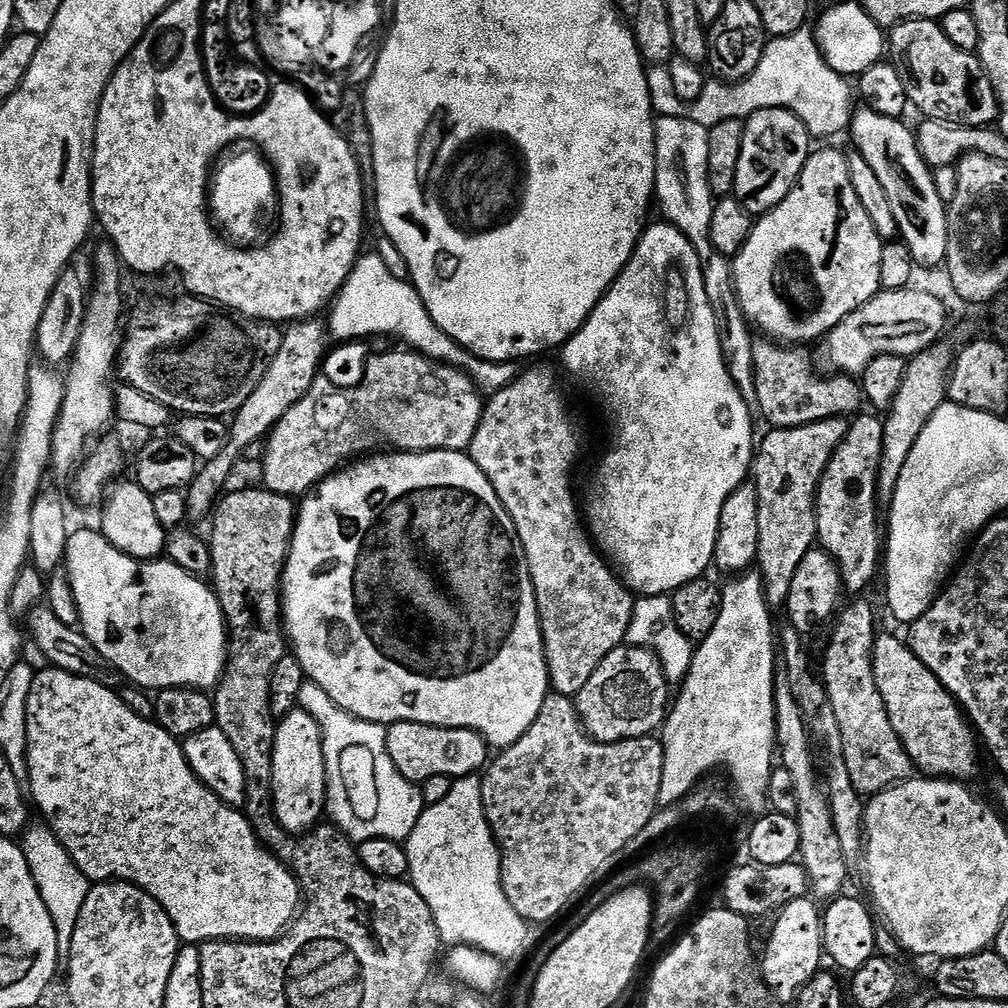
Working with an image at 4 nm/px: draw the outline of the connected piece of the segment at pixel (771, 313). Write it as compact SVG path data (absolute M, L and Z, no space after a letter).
M824 148L816 152L808 161L803 161L802 171L797 175L796 186L790 190L788 197L771 212L763 213L762 218L755 221L748 244L742 246L738 258L732 260L732 285L736 287L740 307L746 310L746 319L755 331L763 334L773 342L808 342L827 337L832 327L842 322L844 316L849 316L858 310L870 298L874 298L880 282L880 249L882 241L874 230L874 222L870 222L870 214L862 210L862 202L858 202L858 194L854 194L854 182L850 182L847 155L836 148Z

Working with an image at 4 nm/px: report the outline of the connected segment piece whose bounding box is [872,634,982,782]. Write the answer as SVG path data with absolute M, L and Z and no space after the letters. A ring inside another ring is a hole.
M877 635L872 651L874 666L874 682L878 686L878 694L882 694L882 702L886 706L886 714L890 718L890 726L898 734L906 754L910 754L913 765L920 768L925 777L947 778L957 782L972 782L980 772L980 752L982 744L978 739L965 711L956 703L947 688L938 682L934 673L909 650L907 643L896 636Z

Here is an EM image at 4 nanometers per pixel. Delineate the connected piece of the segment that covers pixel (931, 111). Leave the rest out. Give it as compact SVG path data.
M903 20L891 29L890 60L896 65L898 74L902 74L909 105L917 108L921 117L971 128L986 128L997 123L1000 101L990 78L984 73L979 55L958 50L937 21Z

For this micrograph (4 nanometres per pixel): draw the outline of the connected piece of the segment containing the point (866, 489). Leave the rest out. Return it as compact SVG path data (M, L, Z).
M860 414L851 421L842 446L832 454L830 462L820 479L820 489L816 492L816 538L819 547L834 558L844 583L844 592L864 594L876 580L876 571L882 568L882 516L876 513L878 509L878 470L882 462L882 434L884 422L879 415L864 416Z

